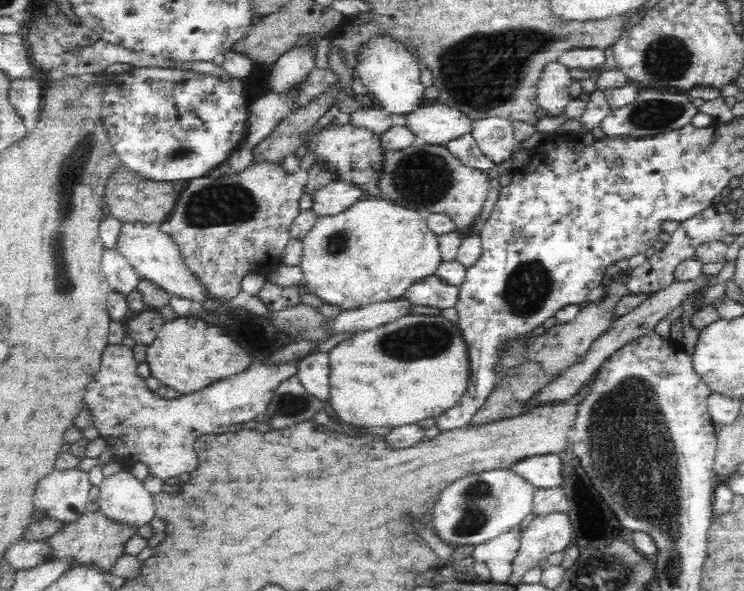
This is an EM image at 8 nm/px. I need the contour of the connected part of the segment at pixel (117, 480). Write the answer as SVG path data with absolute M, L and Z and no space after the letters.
M122 468L100 484L100 510L116 522L134 526L150 524L154 514L154 496L130 470Z

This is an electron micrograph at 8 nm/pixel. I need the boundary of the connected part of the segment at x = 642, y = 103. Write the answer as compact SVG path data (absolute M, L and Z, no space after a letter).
M642 88L634 104L628 104L624 108L618 108L610 112L604 122L600 124L602 132L608 138L656 138L670 130L682 130L688 124L694 122L694 118L700 114L700 108L692 104L688 94L670 94L670 92L656 92Z

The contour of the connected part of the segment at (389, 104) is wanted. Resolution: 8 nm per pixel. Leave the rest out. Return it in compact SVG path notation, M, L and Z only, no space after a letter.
M376 30L372 36L358 44L354 50L354 68L358 72L358 78L368 88L368 94L374 94L374 100L384 114L402 116L426 102L426 88L420 84L420 68L412 56L412 50L394 38L388 30Z

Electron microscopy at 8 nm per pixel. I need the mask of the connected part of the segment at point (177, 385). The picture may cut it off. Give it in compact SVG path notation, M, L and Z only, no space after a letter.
M178 316L162 326L156 340L146 350L146 364L150 366L150 378L156 378L162 386L168 386L182 396L194 394L208 384L220 382L228 376L238 376L250 366L248 356L230 336L206 322Z

